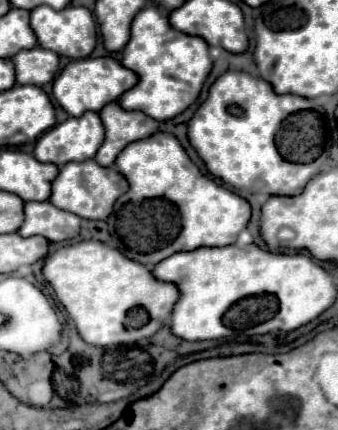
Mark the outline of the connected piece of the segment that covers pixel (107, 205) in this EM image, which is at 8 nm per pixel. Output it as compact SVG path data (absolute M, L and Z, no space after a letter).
M95 159L81 163L67 163L61 167L59 177L53 181L53 193L49 201L63 209L71 211L83 219L107 219L113 211L115 201L129 189L127 179L115 167L101 167Z

